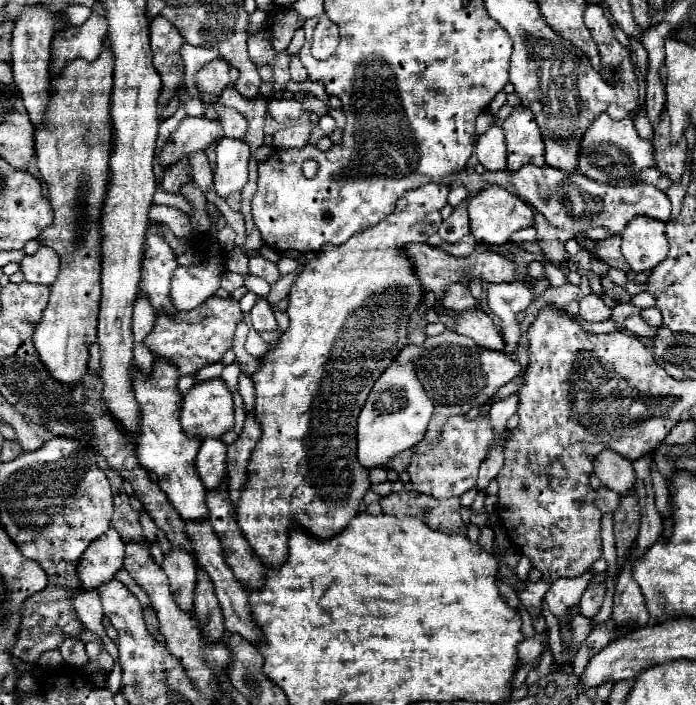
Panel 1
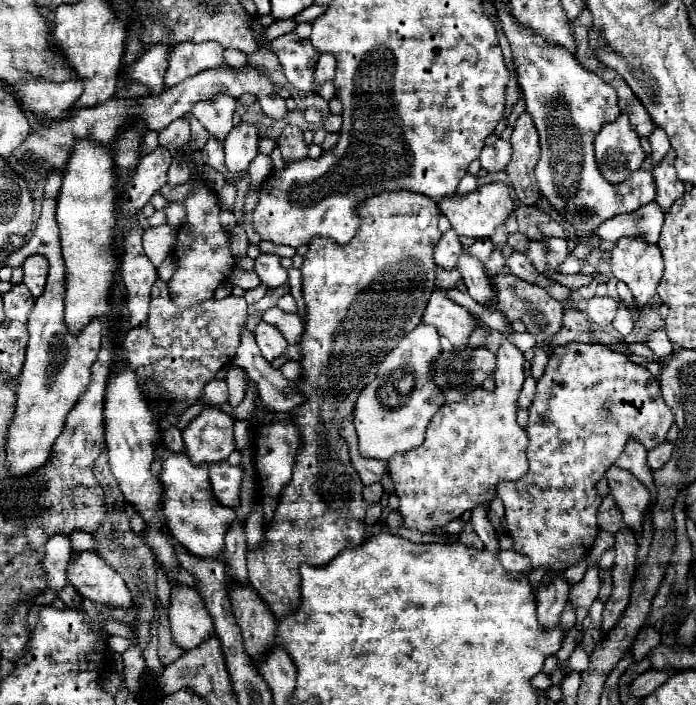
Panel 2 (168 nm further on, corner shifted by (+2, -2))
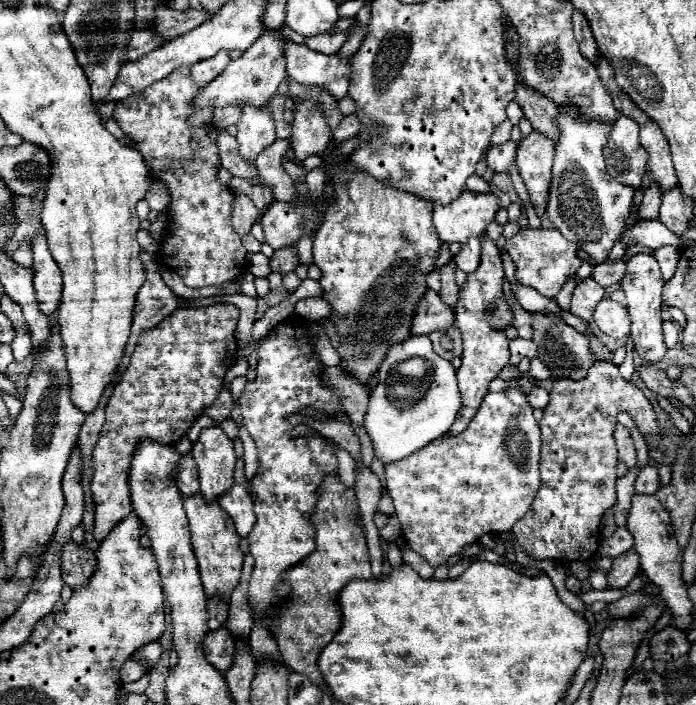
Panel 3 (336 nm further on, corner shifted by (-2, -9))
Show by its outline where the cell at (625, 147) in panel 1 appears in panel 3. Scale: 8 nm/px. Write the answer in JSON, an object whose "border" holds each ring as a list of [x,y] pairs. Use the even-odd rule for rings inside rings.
{"border":[[[620,116],[614,122],[610,140],[604,146],[604,160],[612,178],[626,186],[640,188],[642,176],[646,172],[648,154],[640,146],[638,124],[632,118]]]}

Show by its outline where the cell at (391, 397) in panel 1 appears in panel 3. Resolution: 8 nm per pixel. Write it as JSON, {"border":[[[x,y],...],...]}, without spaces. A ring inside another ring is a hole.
{"border":[[[410,336],[404,344],[396,344],[388,350],[378,374],[378,384],[370,390],[370,404],[364,418],[364,428],[372,440],[374,456],[380,458],[384,464],[390,464],[418,452],[428,442],[450,430],[458,410],[460,410],[460,392],[458,392],[456,368],[452,366],[452,362],[440,358],[434,352],[432,340],[428,336]],[[414,356],[426,360],[432,366],[428,382],[422,388],[408,388],[408,384],[390,384],[388,378],[392,376],[396,366]]]}

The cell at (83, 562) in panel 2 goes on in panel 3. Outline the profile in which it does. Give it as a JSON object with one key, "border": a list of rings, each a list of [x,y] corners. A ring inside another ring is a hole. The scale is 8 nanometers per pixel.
{"border":[[[66,544],[62,548],[62,580],[66,586],[76,588],[88,584],[92,572],[96,570],[96,554],[80,544]]]}

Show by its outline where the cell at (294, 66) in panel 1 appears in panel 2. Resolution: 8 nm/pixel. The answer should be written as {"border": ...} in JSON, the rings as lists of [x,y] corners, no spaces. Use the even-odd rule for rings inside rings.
{"border":[[[254,17],[250,21],[250,27],[254,31],[256,43],[260,47],[270,49],[280,59],[282,71],[284,71],[284,75],[286,75],[286,79],[290,81],[292,87],[306,91],[306,93],[316,93],[327,102],[334,99],[336,93],[334,93],[332,81],[326,81],[326,83],[320,83],[320,85],[314,83],[314,69],[316,69],[320,55],[312,47],[310,39],[300,39],[296,33],[286,33],[282,37],[268,41],[264,37],[264,27]]]}

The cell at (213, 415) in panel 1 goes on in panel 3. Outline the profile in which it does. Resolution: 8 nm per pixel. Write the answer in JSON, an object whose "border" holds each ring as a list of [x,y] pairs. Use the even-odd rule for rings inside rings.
{"border":[[[220,426],[204,428],[192,446],[192,456],[200,472],[200,492],[214,500],[234,484],[234,442]]]}

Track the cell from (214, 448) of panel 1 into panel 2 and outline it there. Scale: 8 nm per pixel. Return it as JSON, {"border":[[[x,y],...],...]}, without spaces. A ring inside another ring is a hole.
{"border":[[[228,461],[224,465],[210,465],[210,481],[216,493],[216,499],[226,507],[240,505],[240,487],[242,487],[242,469],[232,467]]]}

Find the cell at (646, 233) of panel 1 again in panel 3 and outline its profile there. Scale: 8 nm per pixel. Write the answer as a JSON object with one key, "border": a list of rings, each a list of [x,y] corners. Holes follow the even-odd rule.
{"border":[[[634,254],[626,260],[626,274],[622,278],[622,290],[626,294],[628,312],[632,318],[632,330],[630,336],[634,340],[634,348],[638,354],[654,364],[664,358],[666,344],[662,340],[662,318],[660,318],[660,306],[662,306],[662,286],[664,278],[660,272],[660,266],[656,264],[656,258],[652,254]]]}

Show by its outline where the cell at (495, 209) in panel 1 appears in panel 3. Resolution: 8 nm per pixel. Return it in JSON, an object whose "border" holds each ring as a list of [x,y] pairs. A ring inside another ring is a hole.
{"border":[[[464,190],[446,206],[434,204],[434,228],[442,242],[466,242],[472,236],[482,238],[498,210],[500,198],[496,194]]]}

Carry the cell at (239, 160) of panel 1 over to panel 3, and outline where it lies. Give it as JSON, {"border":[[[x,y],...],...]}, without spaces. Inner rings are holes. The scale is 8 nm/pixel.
{"border":[[[244,106],[242,112],[244,114],[236,124],[236,140],[240,144],[240,156],[252,164],[256,156],[276,140],[274,120],[270,118],[268,108]]]}

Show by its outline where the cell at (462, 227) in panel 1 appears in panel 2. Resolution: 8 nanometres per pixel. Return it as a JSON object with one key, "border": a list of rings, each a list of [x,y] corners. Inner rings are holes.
{"border":[[[452,229],[448,233],[442,235],[442,239],[436,243],[436,249],[434,249],[434,263],[442,269],[454,269],[456,267],[456,257],[460,255],[460,241],[458,241],[458,235],[452,233]]]}

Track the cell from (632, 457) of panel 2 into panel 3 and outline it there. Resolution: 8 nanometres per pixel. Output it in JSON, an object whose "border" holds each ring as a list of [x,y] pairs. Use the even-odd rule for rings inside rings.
{"border":[[[618,424],[616,430],[614,430],[614,438],[616,438],[616,444],[618,444],[618,456],[620,456],[620,462],[624,462],[628,470],[636,468],[636,466],[638,466],[638,460],[636,460],[636,448],[634,448],[630,430],[624,428],[622,424]]]}

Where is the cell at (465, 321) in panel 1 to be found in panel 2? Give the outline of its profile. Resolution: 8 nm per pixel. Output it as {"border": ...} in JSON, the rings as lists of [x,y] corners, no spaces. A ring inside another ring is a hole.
{"border":[[[436,289],[428,299],[422,323],[434,325],[438,333],[450,339],[456,349],[464,349],[468,343],[468,333],[474,325],[474,317],[470,315],[470,311],[456,305],[444,293],[440,293],[440,289]]]}

